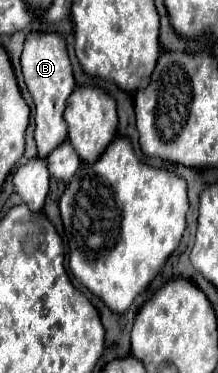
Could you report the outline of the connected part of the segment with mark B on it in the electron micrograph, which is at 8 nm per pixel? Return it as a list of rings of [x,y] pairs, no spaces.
[[[29,33],[23,53],[21,65],[25,75],[25,85],[35,101],[35,141],[39,149],[39,157],[45,159],[53,147],[61,145],[67,139],[67,123],[63,119],[63,111],[69,95],[75,89],[73,69],[67,55],[65,39],[59,33]]]

